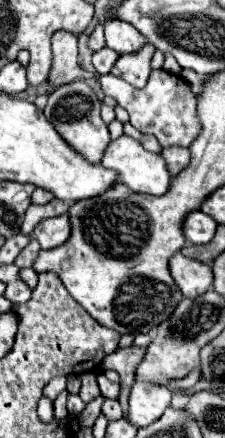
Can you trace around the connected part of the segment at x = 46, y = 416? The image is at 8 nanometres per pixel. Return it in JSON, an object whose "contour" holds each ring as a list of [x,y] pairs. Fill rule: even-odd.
{"contour":[[[42,396],[40,402],[38,402],[38,416],[40,420],[44,422],[50,422],[54,418],[54,412],[52,412],[52,400],[48,396]]]}

